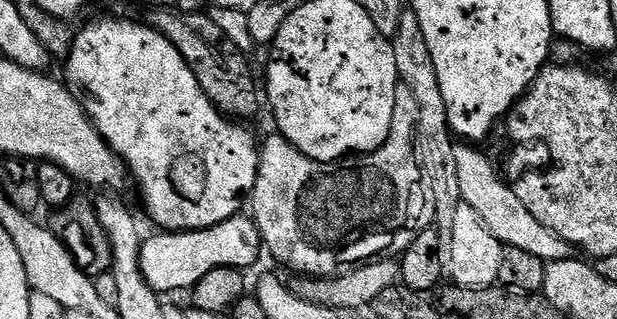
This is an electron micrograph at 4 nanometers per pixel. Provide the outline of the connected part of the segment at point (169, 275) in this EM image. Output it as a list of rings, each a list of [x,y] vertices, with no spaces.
[[[238,214],[213,227],[190,232],[157,232],[142,241],[140,269],[148,285],[158,294],[190,291],[199,279],[219,268],[246,270],[256,264],[263,250],[257,224],[245,214]]]

